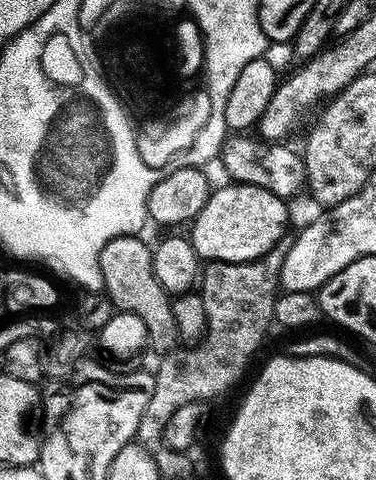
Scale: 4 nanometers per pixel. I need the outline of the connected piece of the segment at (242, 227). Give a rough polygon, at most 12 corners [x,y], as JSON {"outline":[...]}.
{"outline":[[226,182],[191,224],[202,261],[242,263],[287,233],[286,200]]}

